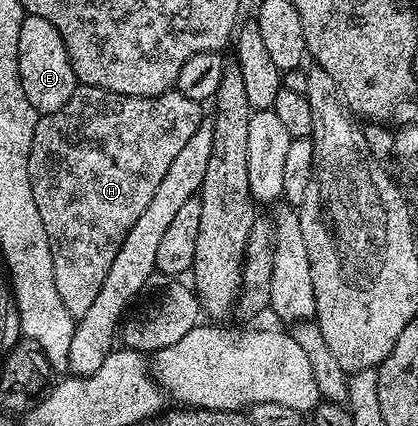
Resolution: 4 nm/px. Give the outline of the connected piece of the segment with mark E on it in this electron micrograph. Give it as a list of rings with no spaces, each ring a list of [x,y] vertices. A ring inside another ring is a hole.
[[[23,16],[18,40],[18,70],[24,95],[40,115],[60,111],[60,107],[72,99],[80,84],[78,76],[72,71],[64,39],[60,39],[60,31],[56,31],[56,27],[52,27],[52,23],[43,17]]]

